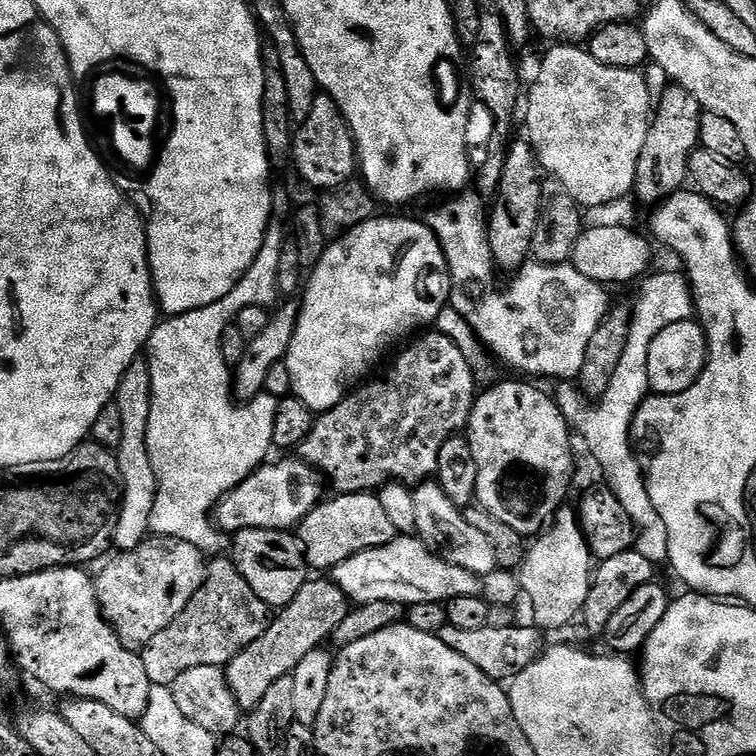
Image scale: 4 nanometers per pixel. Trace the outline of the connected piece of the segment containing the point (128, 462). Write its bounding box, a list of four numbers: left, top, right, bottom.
[114,358,156,538]

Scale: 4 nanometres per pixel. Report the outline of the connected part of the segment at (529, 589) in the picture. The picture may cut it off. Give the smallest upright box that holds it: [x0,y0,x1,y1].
[518,506,594,630]

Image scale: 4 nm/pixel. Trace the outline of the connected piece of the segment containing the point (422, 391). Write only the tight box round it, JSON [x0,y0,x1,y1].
[298,330,478,493]

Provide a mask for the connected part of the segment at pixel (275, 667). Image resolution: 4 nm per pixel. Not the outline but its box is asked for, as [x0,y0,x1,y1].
[228,578,350,710]

